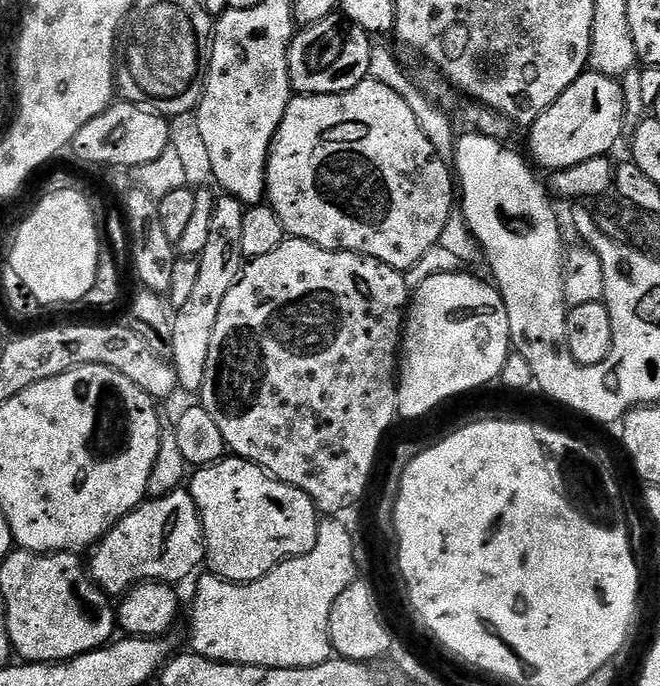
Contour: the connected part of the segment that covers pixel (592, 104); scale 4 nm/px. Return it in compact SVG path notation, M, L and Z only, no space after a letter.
M585 70L579 78L558 97L527 129L528 148L532 151L531 159L547 170L563 170L570 166L578 166L582 162L590 162L590 158L608 156L611 148L620 140L626 125L624 110L624 90L619 79L604 76L601 72Z

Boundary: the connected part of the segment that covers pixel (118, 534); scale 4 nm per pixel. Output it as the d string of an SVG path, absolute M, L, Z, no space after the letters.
M177 490L165 496L145 499L143 504L139 504L130 514L126 514L126 518L118 521L100 539L91 556L90 575L109 594L115 592L123 594L129 588L145 582L179 585L179 580L186 579L199 564L203 565L206 560L204 527L194 498L186 490Z

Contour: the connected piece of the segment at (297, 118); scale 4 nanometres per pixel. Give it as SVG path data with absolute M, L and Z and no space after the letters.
M366 79L354 90L346 90L342 94L329 96L301 96L293 95L292 101L286 106L286 114L278 126L268 151L268 165L266 166L266 203L282 218L282 226L289 237L305 240L319 248L331 252L357 252L359 256L369 256L391 268L411 270L414 262L426 254L426 250L437 247L442 230L446 230L446 222L454 215L454 172L439 154L430 146L430 138L422 134L422 126L418 126L418 118L410 111L410 106L390 90L382 82Z

